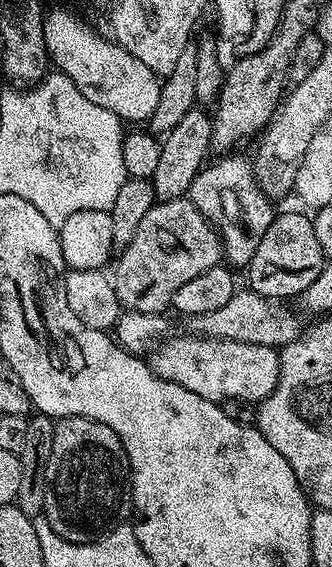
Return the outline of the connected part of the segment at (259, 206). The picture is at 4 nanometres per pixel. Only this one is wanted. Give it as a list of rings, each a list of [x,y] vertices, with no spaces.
[[[223,155],[204,164],[189,187],[187,197],[201,211],[201,215],[219,234],[223,246],[222,260],[228,266],[246,267],[261,243],[261,235],[269,229],[269,223],[277,216],[272,202],[259,189],[250,160],[236,155]]]

